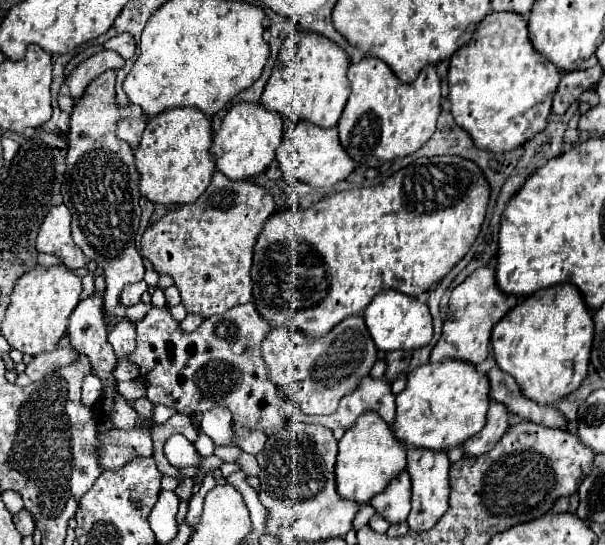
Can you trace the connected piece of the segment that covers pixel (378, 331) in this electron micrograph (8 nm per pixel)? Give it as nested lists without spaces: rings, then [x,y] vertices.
[[[382,291],[364,311],[364,321],[370,331],[372,341],[380,351],[416,351],[430,343],[432,339],[432,317],[428,305],[416,297],[406,297],[398,291]]]

